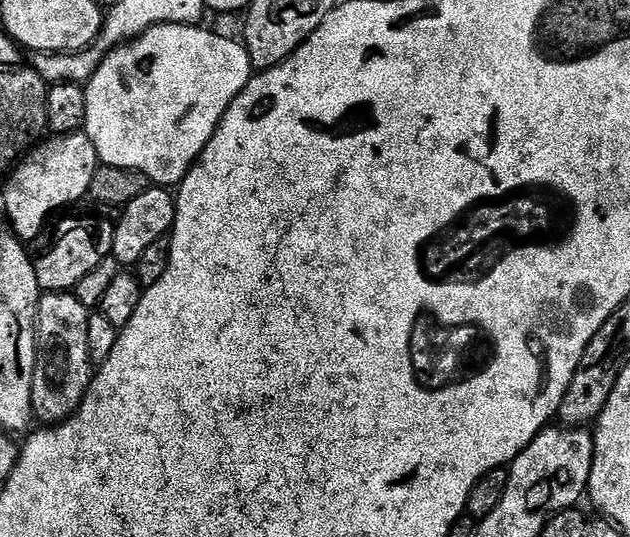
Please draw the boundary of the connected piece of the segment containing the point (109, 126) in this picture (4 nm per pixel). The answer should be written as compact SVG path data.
M188 23L156 25L109 51L100 61L96 73L84 85L88 101L84 133L96 145L98 158L105 166L139 171L154 185L178 185L201 157L230 102L252 77L250 54L245 46L204 28Z

